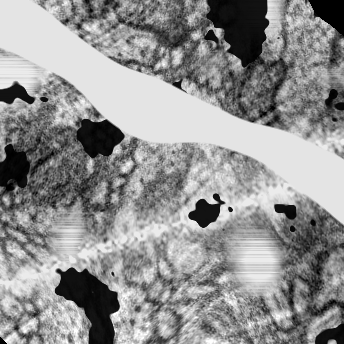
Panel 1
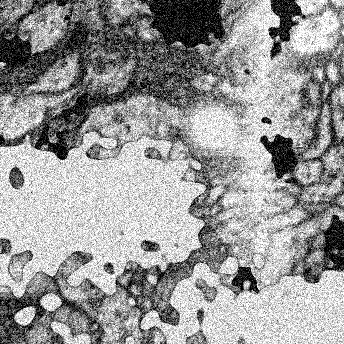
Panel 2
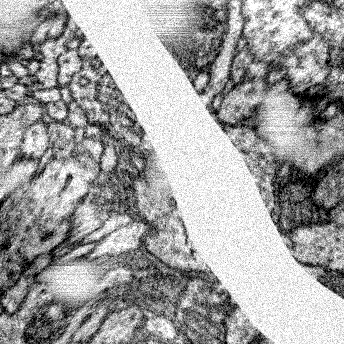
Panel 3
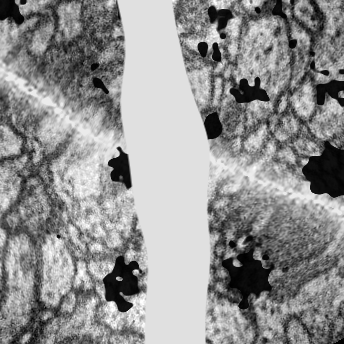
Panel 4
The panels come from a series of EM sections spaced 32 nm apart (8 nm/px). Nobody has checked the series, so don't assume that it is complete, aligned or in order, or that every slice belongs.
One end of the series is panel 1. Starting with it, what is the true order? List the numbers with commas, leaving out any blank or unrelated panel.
1, 4, 2, 3

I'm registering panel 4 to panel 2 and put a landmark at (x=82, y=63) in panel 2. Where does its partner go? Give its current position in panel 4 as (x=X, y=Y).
(x=15, y=128)

